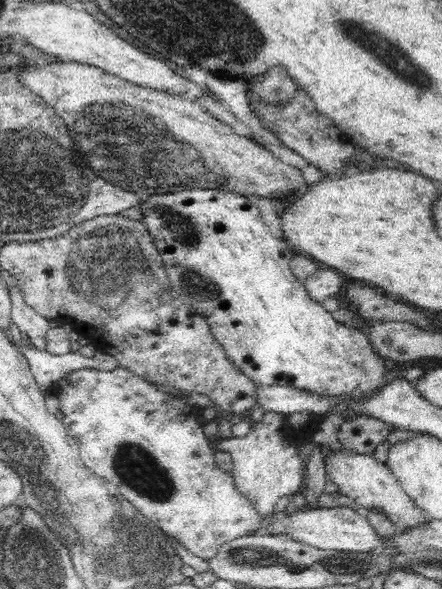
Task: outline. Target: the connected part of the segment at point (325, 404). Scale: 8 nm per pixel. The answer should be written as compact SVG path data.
M258 386L258 414L276 413L309 413L321 417L336 407L338 398L320 396L314 392L288 386Z

